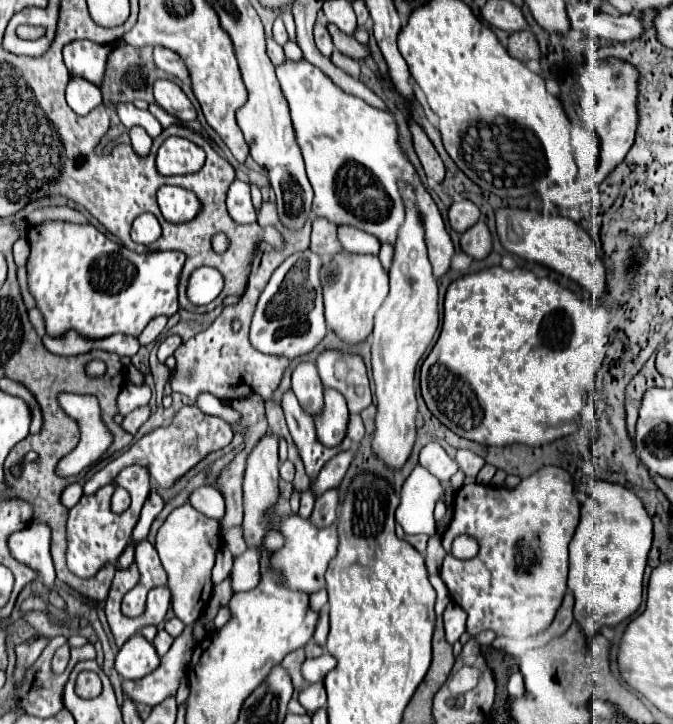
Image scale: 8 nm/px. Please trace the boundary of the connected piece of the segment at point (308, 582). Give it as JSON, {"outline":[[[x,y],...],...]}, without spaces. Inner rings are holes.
{"outline":[[[292,515],[284,519],[278,529],[286,537],[286,545],[274,553],[274,567],[284,571],[284,579],[290,589],[298,589],[308,595],[316,593],[318,589],[324,587],[324,573],[328,569],[330,559],[336,555],[336,547],[338,547],[336,523],[330,527],[316,527],[310,519]]]}

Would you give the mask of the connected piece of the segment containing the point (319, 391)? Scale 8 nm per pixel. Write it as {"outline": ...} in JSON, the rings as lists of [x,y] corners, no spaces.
{"outline":[[[300,363],[292,373],[292,391],[308,415],[320,415],[324,409],[324,387],[314,363]]]}

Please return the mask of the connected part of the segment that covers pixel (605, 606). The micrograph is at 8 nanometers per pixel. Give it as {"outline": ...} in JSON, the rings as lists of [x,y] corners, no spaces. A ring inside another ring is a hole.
{"outline":[[[594,479],[590,483],[590,497],[582,505],[582,521],[570,543],[570,575],[568,587],[574,593],[574,619],[588,637],[600,631],[602,625],[614,627],[626,617],[634,615],[642,603],[642,575],[652,545],[652,519],[646,513],[644,503],[620,483],[608,483]]]}

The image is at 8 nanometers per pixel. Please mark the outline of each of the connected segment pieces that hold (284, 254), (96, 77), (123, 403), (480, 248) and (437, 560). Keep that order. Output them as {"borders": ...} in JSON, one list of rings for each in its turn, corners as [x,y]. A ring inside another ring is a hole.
{"borders":[[[[268,201],[268,203],[262,203],[262,209],[258,213],[258,223],[262,227],[272,225],[278,231],[282,231],[284,237],[286,237],[286,247],[284,247],[284,251],[274,251],[266,241],[262,241],[258,245],[258,253],[256,253],[256,261],[254,261],[254,271],[250,275],[250,283],[248,283],[244,295],[240,297],[240,301],[234,303],[234,305],[224,307],[224,311],[220,313],[220,317],[206,331],[202,331],[196,337],[184,341],[178,347],[178,351],[174,353],[174,357],[176,357],[176,369],[178,371],[176,371],[176,377],[170,381],[172,391],[178,391],[178,393],[190,397],[192,401],[196,401],[198,395],[202,395],[202,393],[212,393],[214,397],[226,399],[226,401],[244,399],[250,393],[256,393],[264,401],[270,401],[272,395],[274,395],[274,391],[278,391],[278,387],[280,387],[284,371],[290,365],[290,361],[286,361],[286,359],[272,359],[272,357],[262,355],[260,351],[256,351],[250,345],[250,341],[248,341],[248,329],[250,329],[250,319],[252,319],[258,295],[266,287],[272,271],[278,269],[290,255],[298,253],[298,251],[306,251],[310,247],[312,219],[308,219],[304,223],[304,227],[298,229],[298,231],[286,229],[286,227],[282,227],[282,221],[280,221],[280,217],[276,213],[276,203]],[[232,319],[240,319],[240,323],[242,323],[242,329],[238,333],[234,333],[232,327],[230,327]],[[238,385],[244,385],[244,391],[234,389]]],[[[74,41],[64,47],[64,63],[74,77],[82,77],[96,87],[102,85],[106,73],[106,61],[110,55],[110,45],[98,45],[94,41]]],[[[146,383],[142,385],[126,385],[124,391],[120,393],[118,397],[118,407],[120,407],[120,413],[122,415],[128,415],[130,411],[134,411],[136,407],[142,407],[142,405],[148,405],[150,401],[150,395],[152,391],[148,389]]],[[[478,221],[474,227],[470,227],[466,233],[462,233],[460,245],[474,259],[488,257],[488,253],[492,251],[492,235],[490,235],[486,221]]],[[[436,527],[436,533],[428,539],[428,549],[426,549],[426,567],[430,573],[438,573],[438,567],[446,555],[446,551],[440,547],[440,537],[444,533],[444,527]]]]}

